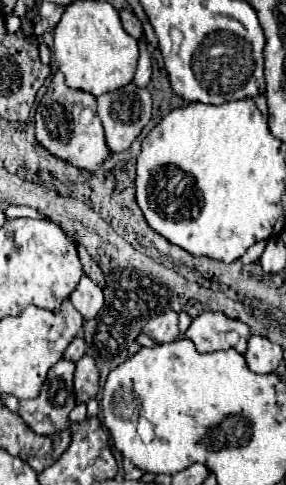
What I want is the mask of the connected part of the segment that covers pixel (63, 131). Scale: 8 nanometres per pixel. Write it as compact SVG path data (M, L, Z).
M61 72L53 74L53 80L47 86L45 96L41 98L35 110L35 138L53 156L87 172L99 170L105 158L109 156L109 148L103 136L103 124L97 116L95 96L83 90L69 88Z

